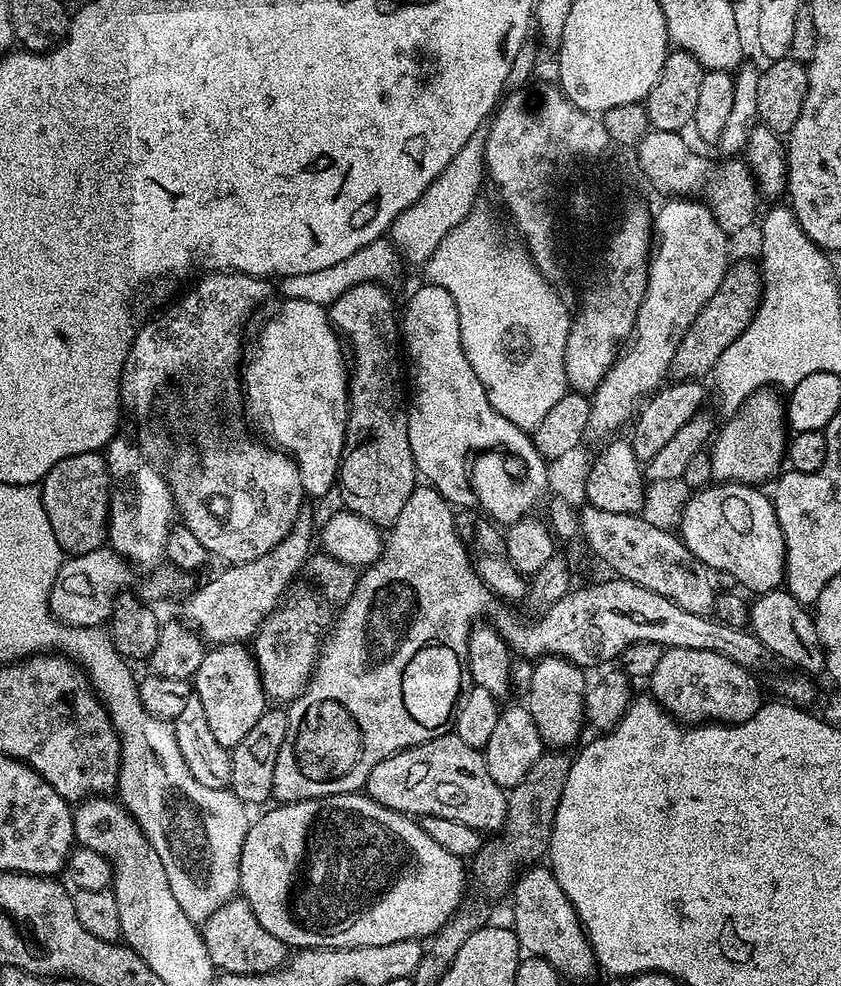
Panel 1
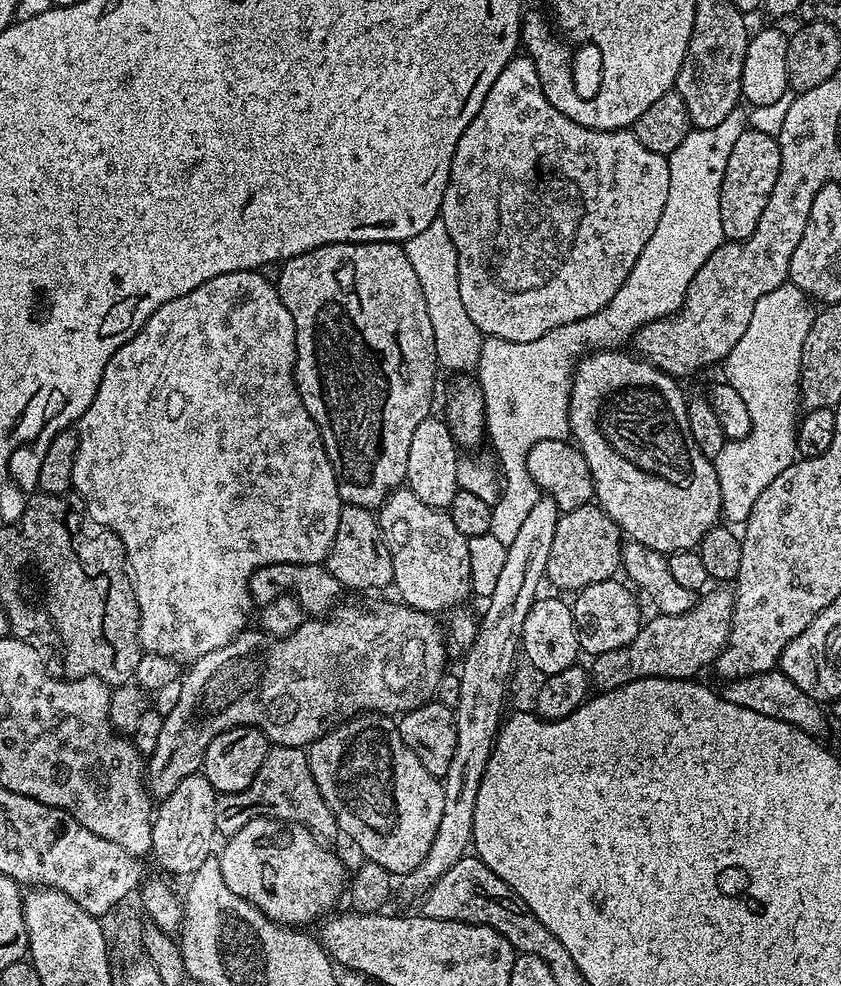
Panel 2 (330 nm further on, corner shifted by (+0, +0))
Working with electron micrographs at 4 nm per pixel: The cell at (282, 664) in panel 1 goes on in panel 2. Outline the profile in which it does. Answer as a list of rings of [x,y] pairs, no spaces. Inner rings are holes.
[[[282,594],[274,602],[263,605],[259,609],[260,624],[272,636],[267,636],[264,632],[252,632],[253,630],[239,632],[226,646],[222,646],[218,650],[210,650],[210,654],[191,661],[189,668],[192,669],[189,672],[187,669],[183,673],[181,677],[180,697],[170,714],[164,718],[158,743],[146,762],[145,781],[149,793],[156,798],[169,796],[182,778],[193,775],[201,767],[204,755],[206,754],[206,746],[210,746],[212,739],[231,728],[237,728],[238,726],[259,728],[273,745],[282,748],[307,749],[309,744],[314,743],[318,737],[324,735],[329,726],[335,725],[345,718],[351,718],[365,712],[378,712],[386,716],[395,717],[397,714],[409,712],[418,706],[429,703],[437,695],[439,680],[446,673],[444,659],[447,658],[449,649],[446,647],[445,629],[442,627],[441,621],[440,624],[436,621],[439,619],[433,613],[414,610],[403,602],[395,603],[376,604],[373,608],[359,608],[356,604],[341,603],[339,606],[332,608],[330,614],[325,615],[323,618],[308,619],[306,619],[304,609],[296,601],[295,596],[291,594]]]

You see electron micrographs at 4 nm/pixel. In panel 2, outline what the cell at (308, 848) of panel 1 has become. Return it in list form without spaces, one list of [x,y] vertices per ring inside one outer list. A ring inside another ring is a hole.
[[[255,816],[250,822],[246,822],[246,826],[242,826],[242,830],[227,837],[223,843],[224,849],[218,852],[218,859],[222,878],[226,878],[226,886],[230,886],[230,890],[238,894],[238,898],[246,898],[246,902],[266,914],[266,918],[270,918],[275,924],[315,925],[335,909],[332,907],[339,902],[340,895],[345,895],[346,874],[344,878],[343,862],[312,831],[300,824],[289,824],[287,820],[275,820],[269,816]]]

